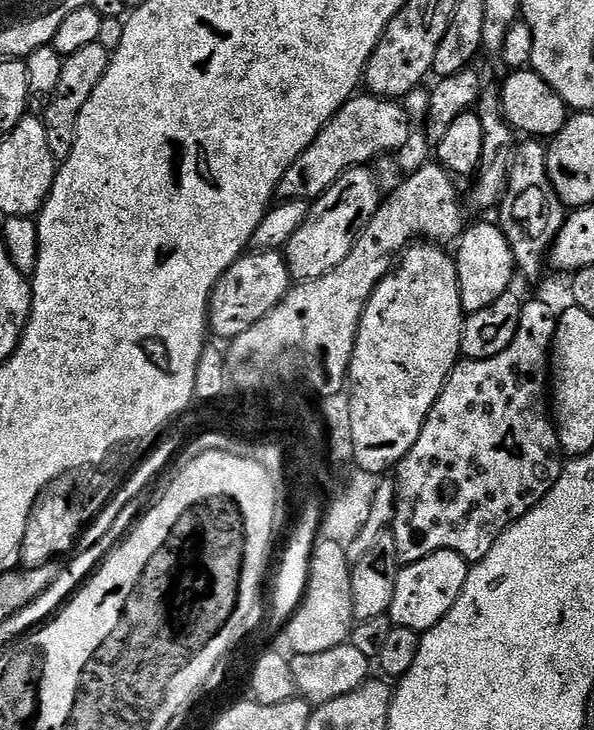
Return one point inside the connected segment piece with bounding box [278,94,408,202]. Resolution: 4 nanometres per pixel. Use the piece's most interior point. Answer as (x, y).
(366, 127)

